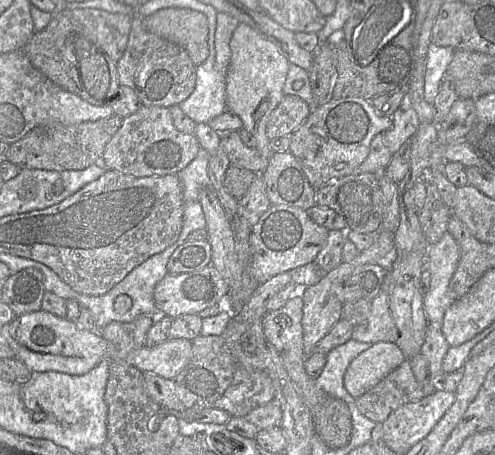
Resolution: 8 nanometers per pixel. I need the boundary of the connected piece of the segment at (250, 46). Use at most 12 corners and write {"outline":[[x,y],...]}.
{"outline":[[245,23],[231,41],[226,106],[264,157],[290,62]]}

